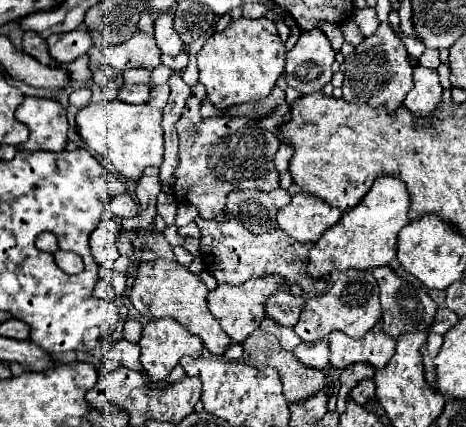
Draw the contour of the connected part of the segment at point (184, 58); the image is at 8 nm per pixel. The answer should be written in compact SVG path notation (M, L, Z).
M182 50L180 54L176 54L176 56L162 56L162 64L164 66L168 66L168 68L172 68L172 70L184 70L186 66L188 66L188 52L186 50Z

